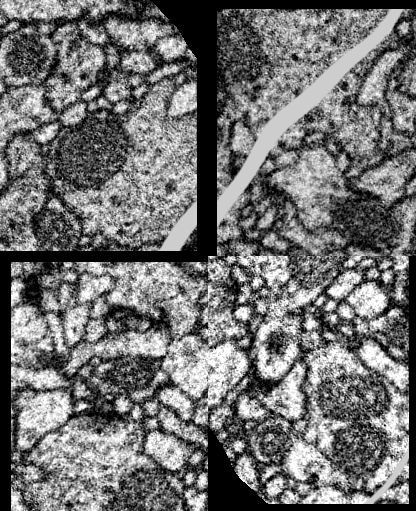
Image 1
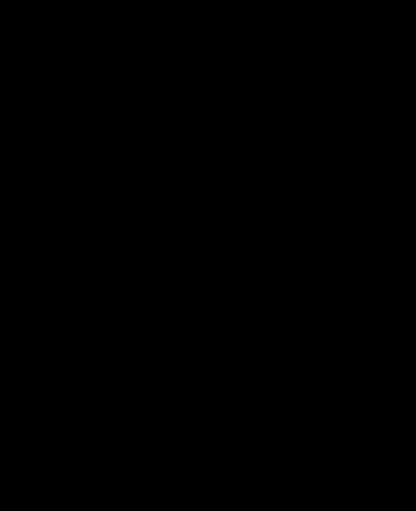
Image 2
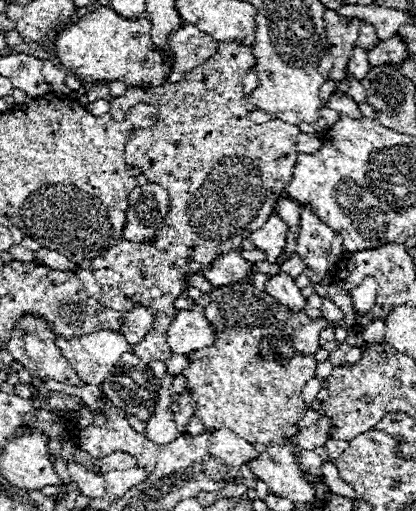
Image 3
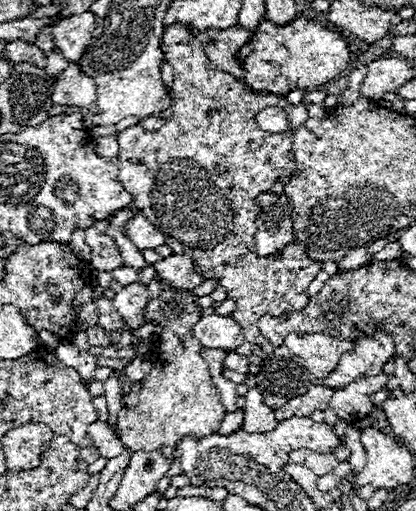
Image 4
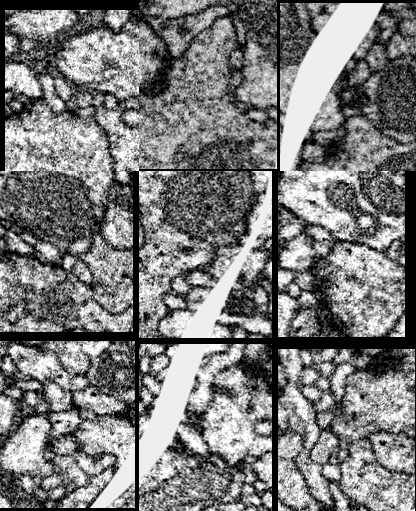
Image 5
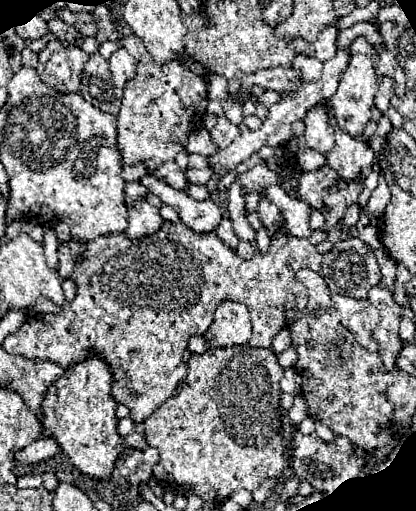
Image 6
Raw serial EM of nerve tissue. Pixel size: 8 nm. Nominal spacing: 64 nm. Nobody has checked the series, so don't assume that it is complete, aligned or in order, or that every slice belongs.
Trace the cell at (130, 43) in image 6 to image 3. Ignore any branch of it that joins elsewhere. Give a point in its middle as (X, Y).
(397, 283)

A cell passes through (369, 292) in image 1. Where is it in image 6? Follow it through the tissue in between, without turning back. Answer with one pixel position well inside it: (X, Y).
(145, 220)

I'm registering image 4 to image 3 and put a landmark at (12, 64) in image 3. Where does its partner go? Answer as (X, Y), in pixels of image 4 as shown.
(395, 67)

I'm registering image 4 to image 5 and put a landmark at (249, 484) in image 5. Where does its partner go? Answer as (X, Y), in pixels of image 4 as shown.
(181, 472)

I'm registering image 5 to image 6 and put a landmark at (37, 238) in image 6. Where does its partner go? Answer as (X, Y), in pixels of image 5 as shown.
(326, 134)

